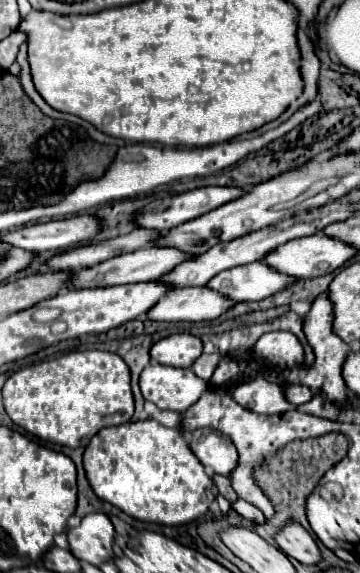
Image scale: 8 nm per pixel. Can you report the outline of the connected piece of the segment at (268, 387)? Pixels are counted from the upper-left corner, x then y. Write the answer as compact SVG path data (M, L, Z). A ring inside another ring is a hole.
M264 377L250 379L246 383L240 383L234 391L232 397L236 403L240 403L244 409L256 411L256 413L284 413L294 409L286 399L284 391L280 385L266 381Z

